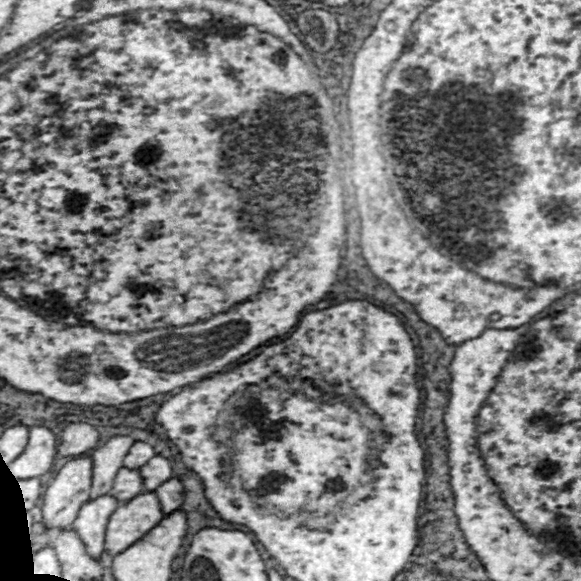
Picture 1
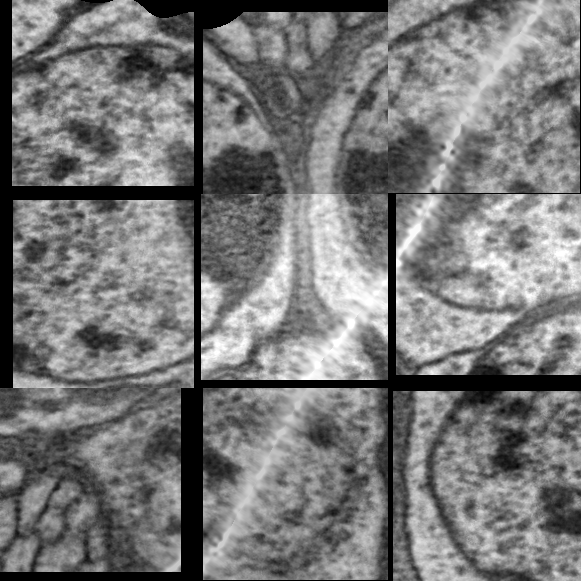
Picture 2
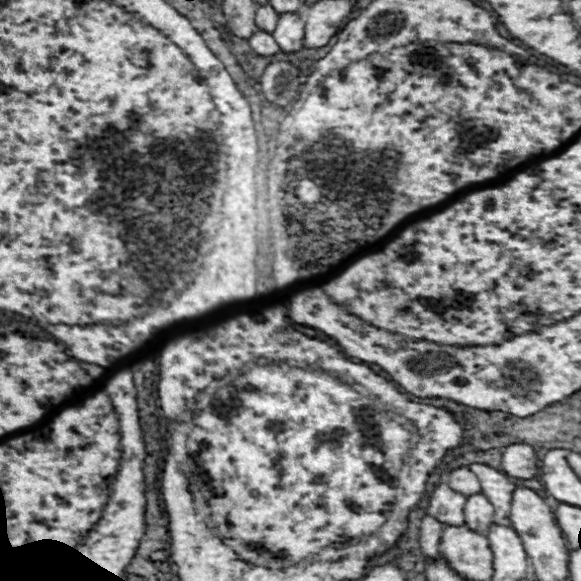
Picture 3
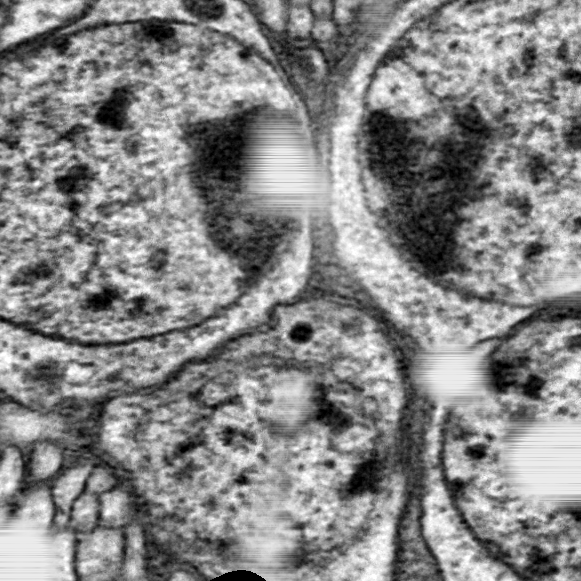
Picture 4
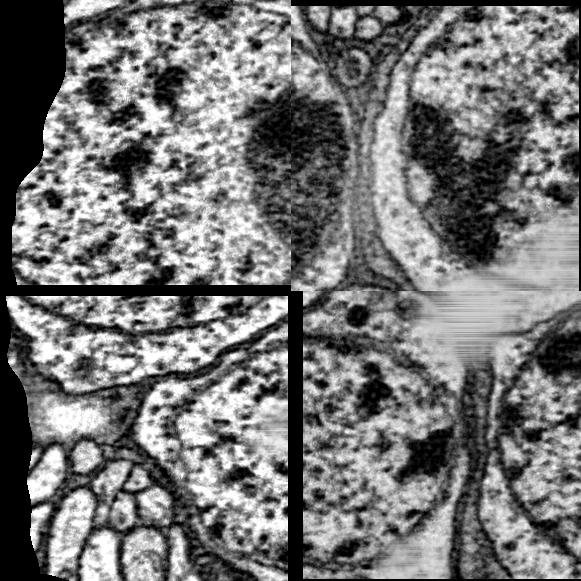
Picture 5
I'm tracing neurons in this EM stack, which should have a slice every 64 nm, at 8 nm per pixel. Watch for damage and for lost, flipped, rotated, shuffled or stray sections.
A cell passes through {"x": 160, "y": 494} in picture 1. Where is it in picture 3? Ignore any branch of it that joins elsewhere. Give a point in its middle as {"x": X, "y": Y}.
{"x": 430, "y": 530}

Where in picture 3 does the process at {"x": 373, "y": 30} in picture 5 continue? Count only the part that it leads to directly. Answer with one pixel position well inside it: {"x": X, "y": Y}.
{"x": 261, "y": 43}

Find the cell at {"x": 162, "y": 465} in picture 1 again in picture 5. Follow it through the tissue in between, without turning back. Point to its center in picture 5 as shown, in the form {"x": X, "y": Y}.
{"x": 155, "y": 508}

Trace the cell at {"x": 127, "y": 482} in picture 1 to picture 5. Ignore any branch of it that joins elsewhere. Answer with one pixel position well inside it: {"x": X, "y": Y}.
{"x": 124, "y": 513}

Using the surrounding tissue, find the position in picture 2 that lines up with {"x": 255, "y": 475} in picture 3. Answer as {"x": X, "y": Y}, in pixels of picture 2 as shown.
{"x": 299, "y": 492}

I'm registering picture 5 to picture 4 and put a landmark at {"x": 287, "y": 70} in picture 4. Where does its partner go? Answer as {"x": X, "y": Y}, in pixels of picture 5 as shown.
{"x": 329, "y": 61}

